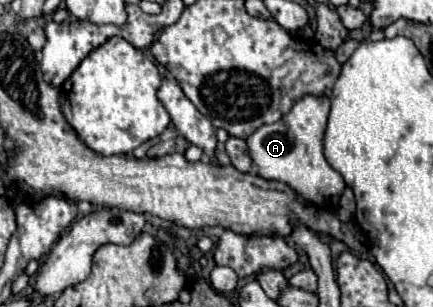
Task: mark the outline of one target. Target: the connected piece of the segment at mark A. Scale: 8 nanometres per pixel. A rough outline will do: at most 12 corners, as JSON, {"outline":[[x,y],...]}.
{"outline":[[304,96],[246,140],[264,180],[336,206],[324,156],[330,100]]}

